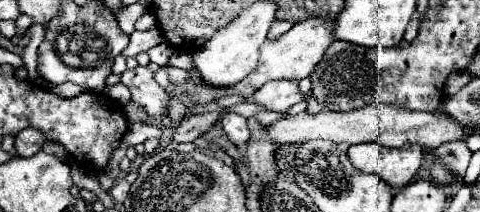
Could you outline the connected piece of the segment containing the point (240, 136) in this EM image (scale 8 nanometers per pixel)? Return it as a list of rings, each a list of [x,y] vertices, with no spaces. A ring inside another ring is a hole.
[[[229,112],[221,118],[221,124],[223,124],[223,130],[227,132],[229,140],[235,144],[235,146],[243,146],[243,142],[247,142],[247,138],[251,136],[249,128],[247,128],[247,120],[235,112]]]

